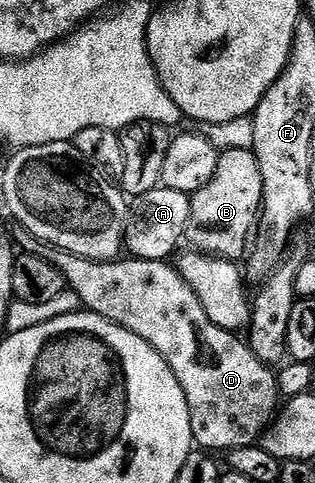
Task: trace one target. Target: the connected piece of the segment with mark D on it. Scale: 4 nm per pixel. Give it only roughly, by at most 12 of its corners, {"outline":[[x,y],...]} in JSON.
{"outline":[[18,226],[84,310],[143,337],[198,448],[252,447],[274,368],[219,329],[176,266],[79,257]]}

